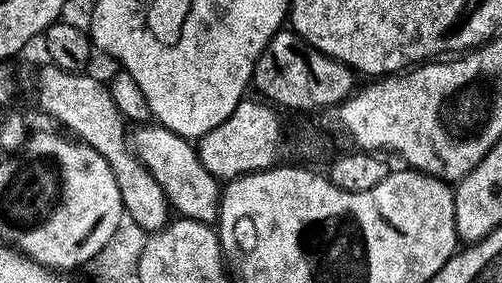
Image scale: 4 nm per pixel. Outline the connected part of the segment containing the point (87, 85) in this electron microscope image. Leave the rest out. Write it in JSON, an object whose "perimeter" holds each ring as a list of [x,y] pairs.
{"perimeter":[[[44,66],[37,72],[37,104],[49,116],[54,116],[59,123],[65,128],[70,128],[72,135],[76,137],[80,143],[91,146],[91,150],[95,150],[107,162],[107,166],[111,166],[111,174],[115,174],[115,186],[119,186],[119,198],[121,199],[121,207],[124,215],[129,216],[145,231],[145,234],[152,234],[161,231],[171,219],[171,209],[169,200],[163,194],[163,190],[159,186],[159,182],[155,182],[155,178],[151,174],[151,170],[147,170],[147,166],[143,166],[143,162],[134,154],[131,147],[131,136],[125,127],[127,121],[121,116],[120,110],[116,108],[115,102],[112,100],[110,85],[95,77],[89,76],[85,72],[68,72],[67,70],[59,70],[52,66]]]}

